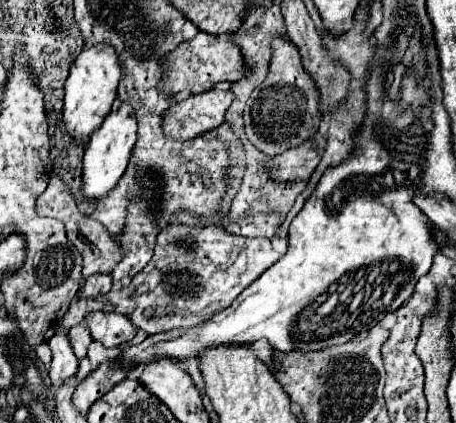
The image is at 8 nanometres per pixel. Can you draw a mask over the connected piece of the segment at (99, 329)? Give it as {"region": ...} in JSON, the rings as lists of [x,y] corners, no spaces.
{"region":[[[91,311],[85,319],[95,341],[103,343],[103,347],[119,347],[125,341],[131,341],[135,335],[135,325],[123,315],[107,313],[107,311]]]}

